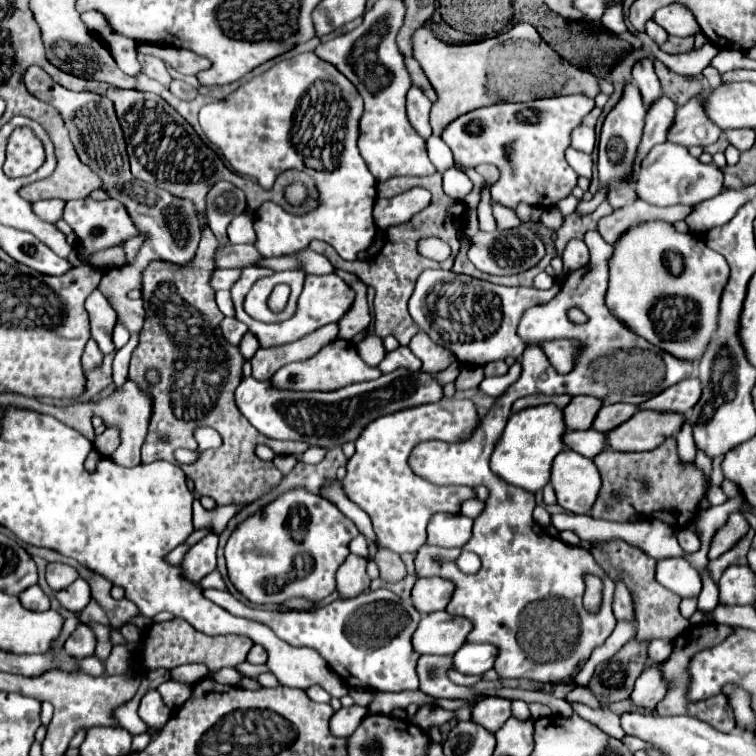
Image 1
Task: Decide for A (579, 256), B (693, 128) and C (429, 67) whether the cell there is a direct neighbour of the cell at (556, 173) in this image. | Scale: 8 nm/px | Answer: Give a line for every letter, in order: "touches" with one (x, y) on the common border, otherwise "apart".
A: apart
B: apart
C: touches (516, 102)

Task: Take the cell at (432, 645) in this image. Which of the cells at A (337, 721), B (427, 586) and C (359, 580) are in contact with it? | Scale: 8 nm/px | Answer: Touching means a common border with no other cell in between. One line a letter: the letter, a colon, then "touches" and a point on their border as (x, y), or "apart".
A: apart
B: touches (432, 612)
C: apart

